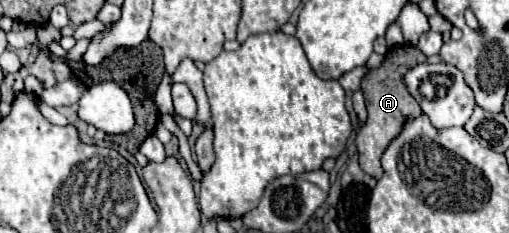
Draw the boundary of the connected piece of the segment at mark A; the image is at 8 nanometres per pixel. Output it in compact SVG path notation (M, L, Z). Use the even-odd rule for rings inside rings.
M410 44L392 48L384 62L374 68L368 70L364 80L362 80L362 92L366 98L366 108L368 108L368 120L364 122L364 126L358 130L356 134L356 148L358 148L358 160L360 160L360 168L370 174L372 178L380 178L382 176L382 166L380 166L380 158L384 154L384 150L388 148L388 144L392 142L392 138L398 136L398 132L402 130L402 124L408 118L420 116L420 104L416 104L416 100L412 98L412 94L408 92L406 84L404 84L404 76L418 64L426 62L426 56L416 50Z

